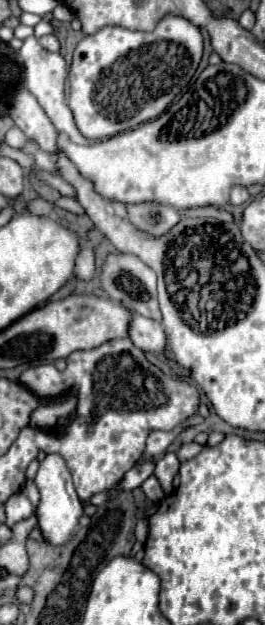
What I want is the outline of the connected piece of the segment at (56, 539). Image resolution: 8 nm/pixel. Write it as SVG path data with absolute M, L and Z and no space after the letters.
M49 453L45 455L45 459L39 465L37 477L35 477L35 485L39 487L41 493L41 503L37 509L37 517L39 517L39 529L43 533L43 537L53 543L53 545L63 545L65 541L71 539L79 517L83 515L83 503L75 493L73 481L71 481L71 473L67 469L67 463L61 455L57 453Z

